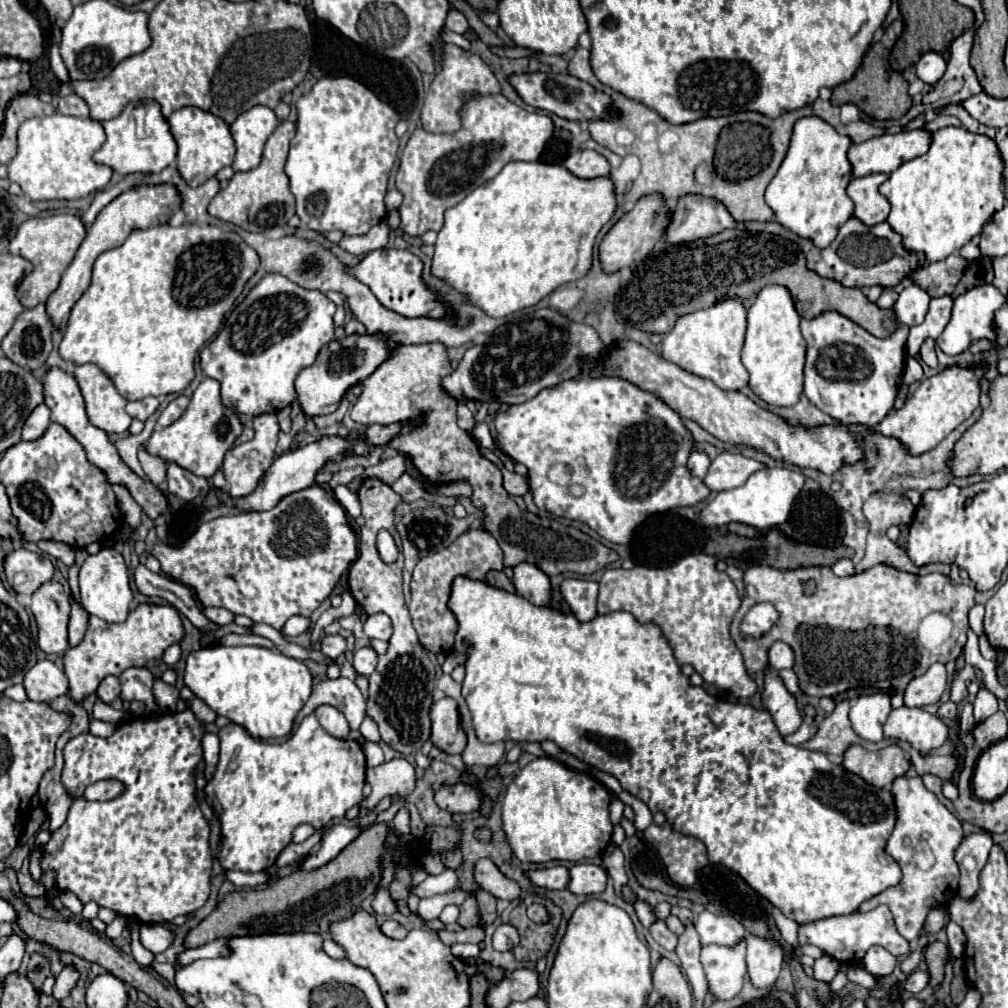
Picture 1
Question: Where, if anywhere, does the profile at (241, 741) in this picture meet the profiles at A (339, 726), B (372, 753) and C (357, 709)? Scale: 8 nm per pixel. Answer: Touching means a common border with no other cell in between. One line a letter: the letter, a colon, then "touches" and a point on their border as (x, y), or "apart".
A: touches (326, 731)
B: touches (364, 756)
C: touches (302, 718)

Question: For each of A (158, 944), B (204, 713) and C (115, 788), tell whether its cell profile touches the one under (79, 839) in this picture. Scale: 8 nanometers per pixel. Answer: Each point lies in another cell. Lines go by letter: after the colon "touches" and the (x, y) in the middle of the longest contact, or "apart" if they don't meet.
A: touches (150, 923)
B: touches (195, 715)
C: touches (105, 799)

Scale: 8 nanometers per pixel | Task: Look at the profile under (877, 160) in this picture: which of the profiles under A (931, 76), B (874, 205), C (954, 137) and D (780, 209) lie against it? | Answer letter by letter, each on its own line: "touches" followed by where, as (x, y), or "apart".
A: apart
B: touches (870, 173)
C: touches (913, 157)
D: touches (849, 161)

